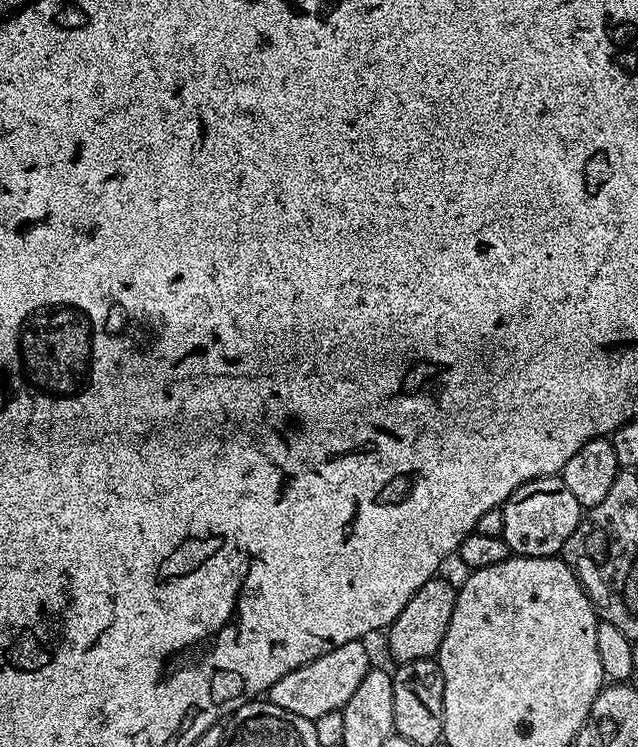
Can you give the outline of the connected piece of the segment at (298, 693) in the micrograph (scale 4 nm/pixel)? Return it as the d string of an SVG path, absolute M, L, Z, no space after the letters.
M364 640L346 642L346 646L338 646L318 658L314 662L306 662L298 666L298 670L290 670L290 674L282 674L278 682L269 688L266 698L274 706L282 706L282 710L290 710L290 714L298 714L307 720L322 718L322 714L330 714L330 710L342 710L354 690L366 678L374 660L368 657L367 643Z

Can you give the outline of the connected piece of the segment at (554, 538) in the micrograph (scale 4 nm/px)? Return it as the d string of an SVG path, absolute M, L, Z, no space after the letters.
M559 475L543 476L526 482L510 494L502 506L504 513L504 541L509 553L518 556L559 557L564 544L580 524L582 509L578 498L570 494L566 482Z

